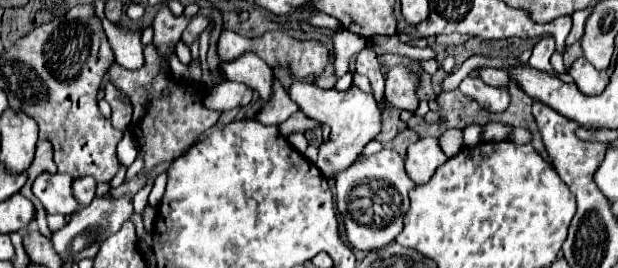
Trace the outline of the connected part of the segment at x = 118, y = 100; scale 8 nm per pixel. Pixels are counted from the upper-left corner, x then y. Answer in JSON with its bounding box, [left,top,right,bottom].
[106,82,132,130]

